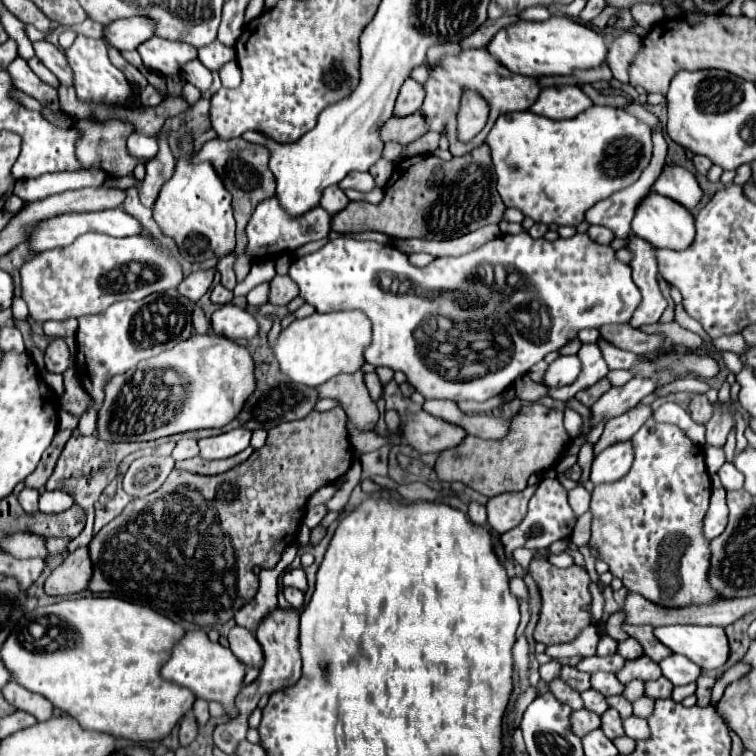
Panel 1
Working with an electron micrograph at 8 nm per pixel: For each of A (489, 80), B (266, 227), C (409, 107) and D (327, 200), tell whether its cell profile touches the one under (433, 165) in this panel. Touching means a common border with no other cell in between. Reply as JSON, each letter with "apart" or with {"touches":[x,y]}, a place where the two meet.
{"A":{"touches":[470,151]},"B":{"touches":[329,222]},"C":"apart","D":{"touches":[341,209]}}

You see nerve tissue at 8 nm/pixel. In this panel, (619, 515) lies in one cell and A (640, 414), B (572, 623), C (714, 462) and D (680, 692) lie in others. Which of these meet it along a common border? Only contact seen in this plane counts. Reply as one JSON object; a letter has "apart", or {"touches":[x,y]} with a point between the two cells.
{"A":{"touches":[640,427]},"B":"apart","C":{"touches":[705,462]},"D":"apart"}

